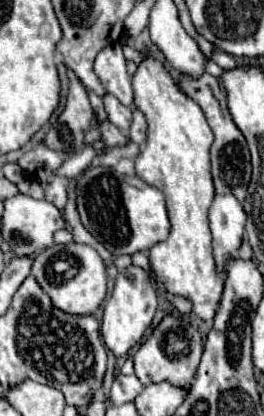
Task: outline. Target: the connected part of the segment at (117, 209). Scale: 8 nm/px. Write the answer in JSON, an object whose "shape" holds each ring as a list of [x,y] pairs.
{"shape":[[[107,166],[85,170],[77,182],[77,208],[83,226],[113,254],[135,254],[163,242],[169,234],[169,218],[163,192],[141,178],[123,176]]]}

